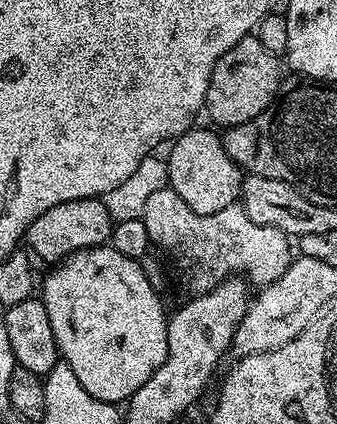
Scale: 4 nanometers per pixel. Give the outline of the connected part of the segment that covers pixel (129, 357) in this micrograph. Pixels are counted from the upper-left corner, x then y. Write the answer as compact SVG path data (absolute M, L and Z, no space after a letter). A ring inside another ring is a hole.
M102 245L100 247L88 247L82 251L76 251L73 255L68 255L62 259L60 263L52 268L53 271L45 279L45 284L40 284L39 297L45 303L47 309L47 317L51 321L51 333L55 333L55 341L60 358L67 365L71 365L71 369L75 369L75 377L79 377L79 381L83 385L83 389L87 389L87 393L91 393L91 397L102 399L108 403L117 405L122 401L128 401L130 397L137 392L143 384L151 377L151 373L155 373L155 369L159 369L159 365L163 365L163 361L167 357L169 350L167 349L167 329L169 328L169 320L167 318L167 310L161 304L161 299L157 296L158 288L153 286L148 280L144 266L138 260L131 257L123 257L123 253L119 253L112 245Z

